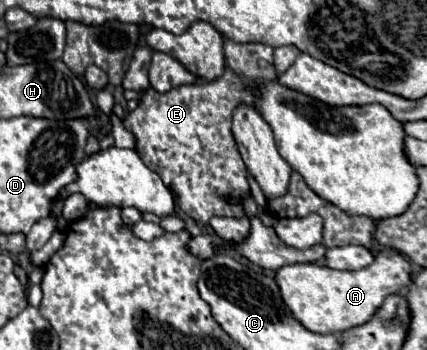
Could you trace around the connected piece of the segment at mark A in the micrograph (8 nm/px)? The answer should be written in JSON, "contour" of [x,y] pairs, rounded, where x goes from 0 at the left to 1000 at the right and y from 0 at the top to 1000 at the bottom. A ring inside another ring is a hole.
{"contour":[[[888,717],[878,746],[841,774],[789,774],[742,751],[672,757],[644,780],[663,866],[681,900],[733,951],[799,951],[831,929],[859,923],[892,877],[897,854],[939,837],[963,809],[963,757],[930,717]]]}

